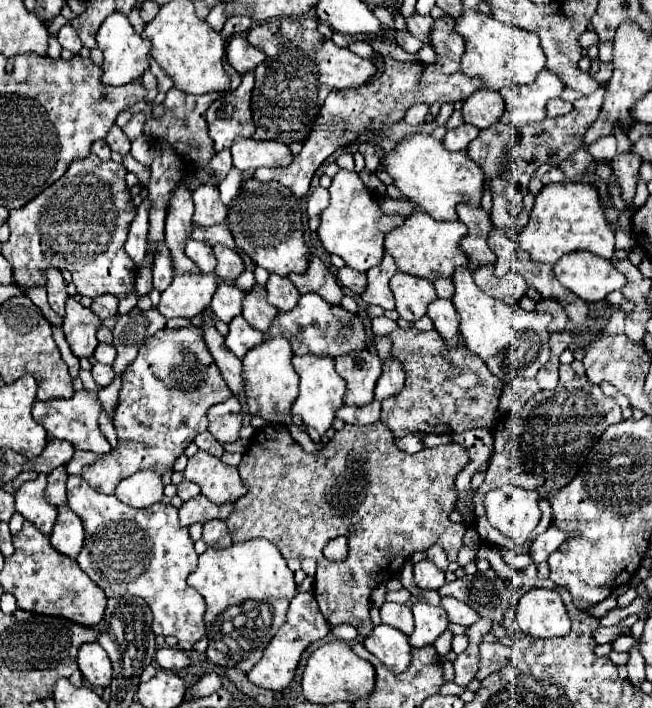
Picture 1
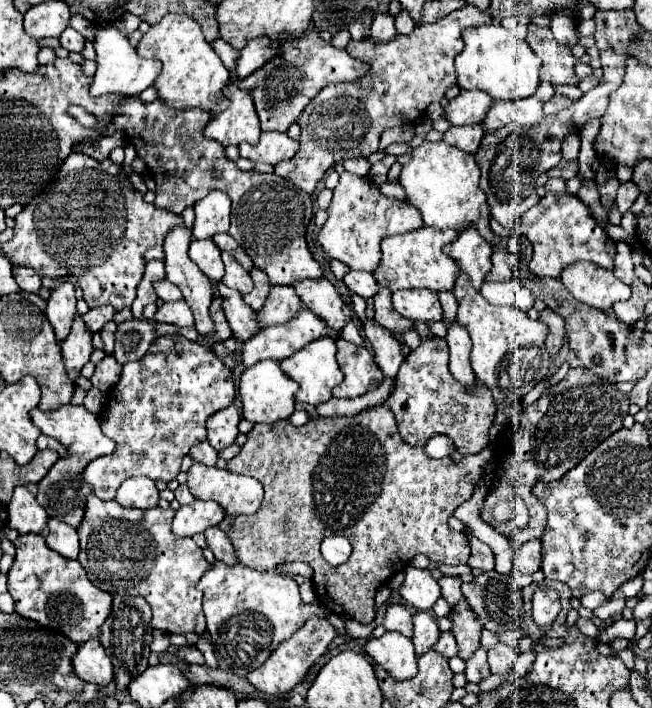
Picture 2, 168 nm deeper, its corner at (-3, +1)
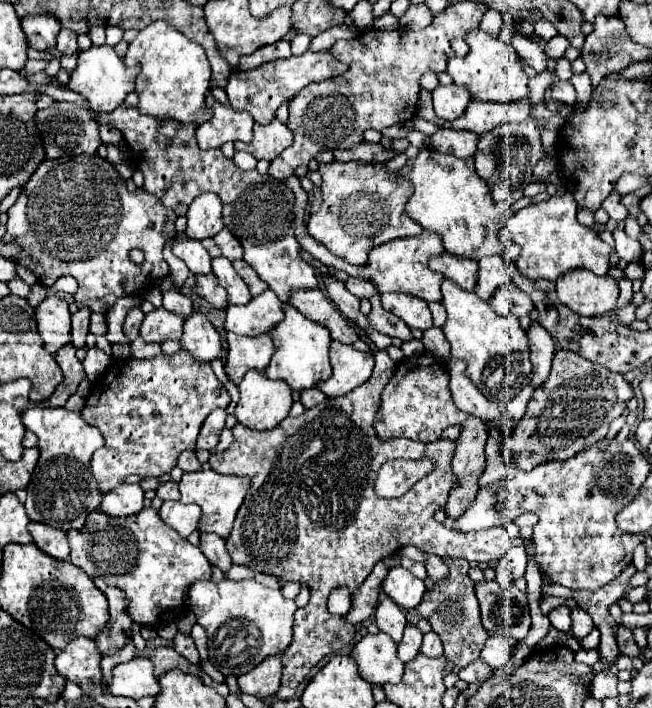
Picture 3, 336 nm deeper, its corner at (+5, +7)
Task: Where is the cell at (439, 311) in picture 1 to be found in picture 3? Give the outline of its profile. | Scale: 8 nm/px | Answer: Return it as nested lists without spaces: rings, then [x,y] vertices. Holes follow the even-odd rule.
[[[449,358],[447,372],[451,376],[449,386],[451,386],[453,402],[457,404],[457,408],[461,408],[463,412],[469,412],[473,416],[477,414],[477,418],[481,418],[481,420],[503,418],[503,408],[495,400],[487,400],[477,390],[477,386],[473,386],[473,382],[467,378],[465,362],[461,362],[457,358]]]

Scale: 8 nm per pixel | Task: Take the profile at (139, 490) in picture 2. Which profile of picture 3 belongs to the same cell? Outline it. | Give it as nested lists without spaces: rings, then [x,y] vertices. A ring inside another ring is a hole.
[[[121,484],[103,496],[101,510],[111,516],[137,514],[143,508],[143,490],[139,484]]]

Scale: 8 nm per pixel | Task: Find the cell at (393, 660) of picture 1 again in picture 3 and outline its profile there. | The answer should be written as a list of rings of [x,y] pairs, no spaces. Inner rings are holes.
[[[385,632],[365,634],[353,648],[361,676],[371,684],[399,684],[405,664],[397,658],[397,642]]]

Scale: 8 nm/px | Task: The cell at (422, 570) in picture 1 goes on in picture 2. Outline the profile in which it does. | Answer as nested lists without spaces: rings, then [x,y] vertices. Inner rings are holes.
[[[407,568],[407,576],[397,592],[415,610],[429,610],[441,598],[439,582],[431,576],[431,572],[417,568]]]

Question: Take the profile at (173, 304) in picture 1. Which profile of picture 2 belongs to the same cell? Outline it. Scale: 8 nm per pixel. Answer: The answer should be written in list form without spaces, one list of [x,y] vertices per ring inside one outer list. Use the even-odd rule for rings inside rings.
[[[181,300],[181,302],[173,302],[173,304],[163,304],[155,312],[155,322],[175,324],[179,328],[191,328],[193,326],[193,314],[191,314],[191,308]]]

